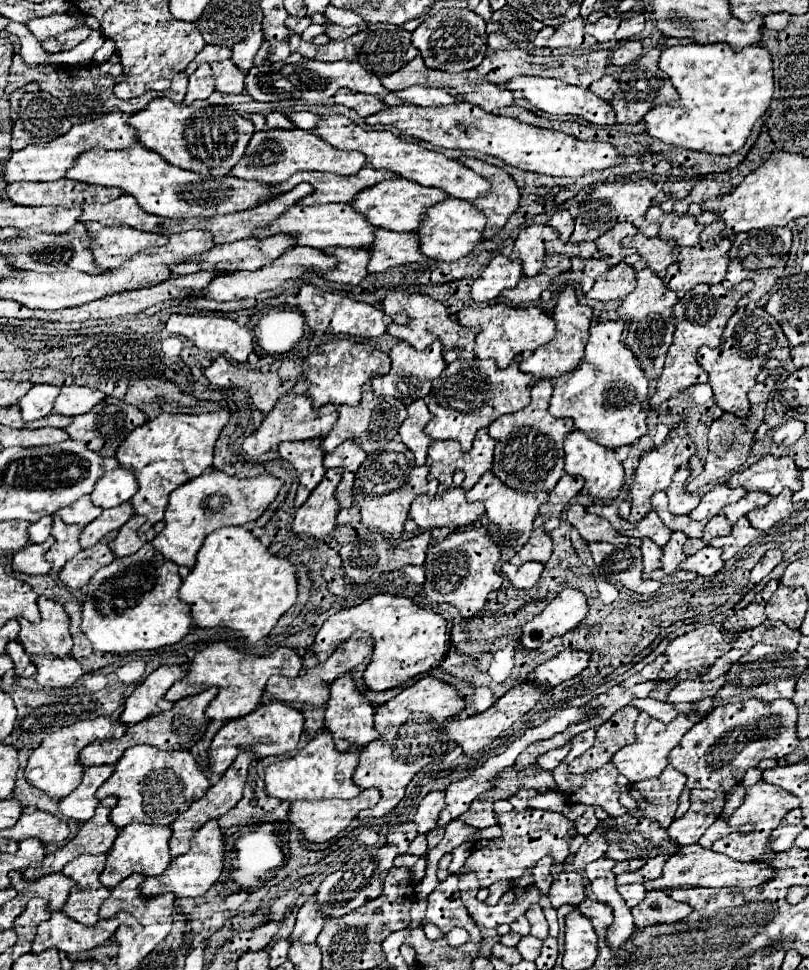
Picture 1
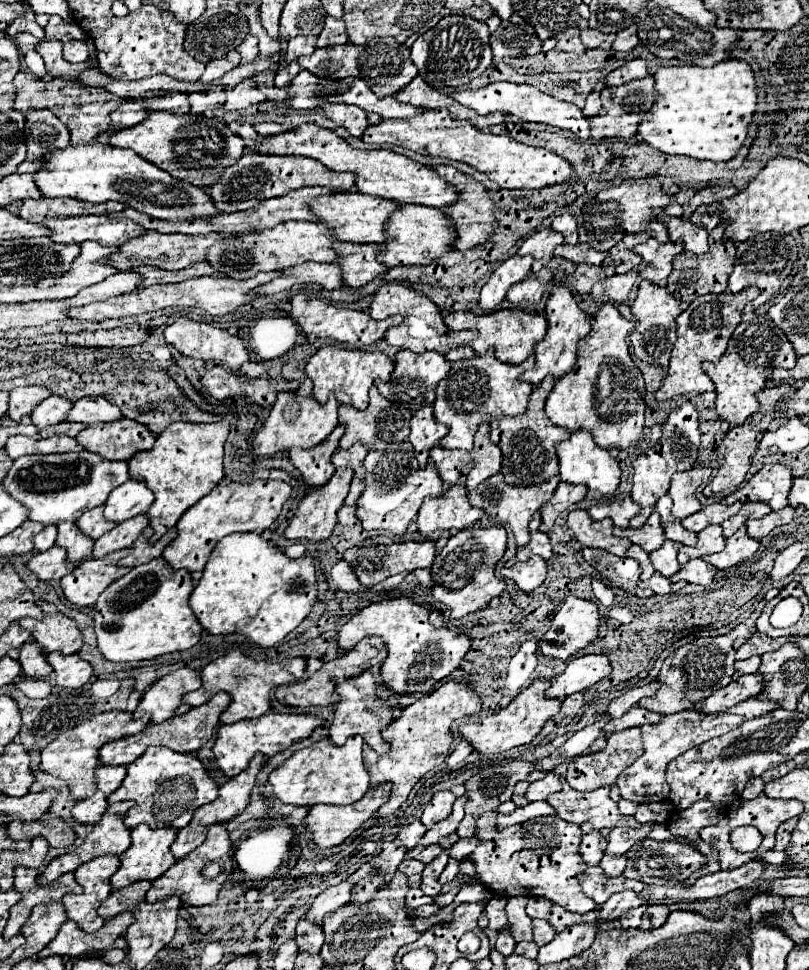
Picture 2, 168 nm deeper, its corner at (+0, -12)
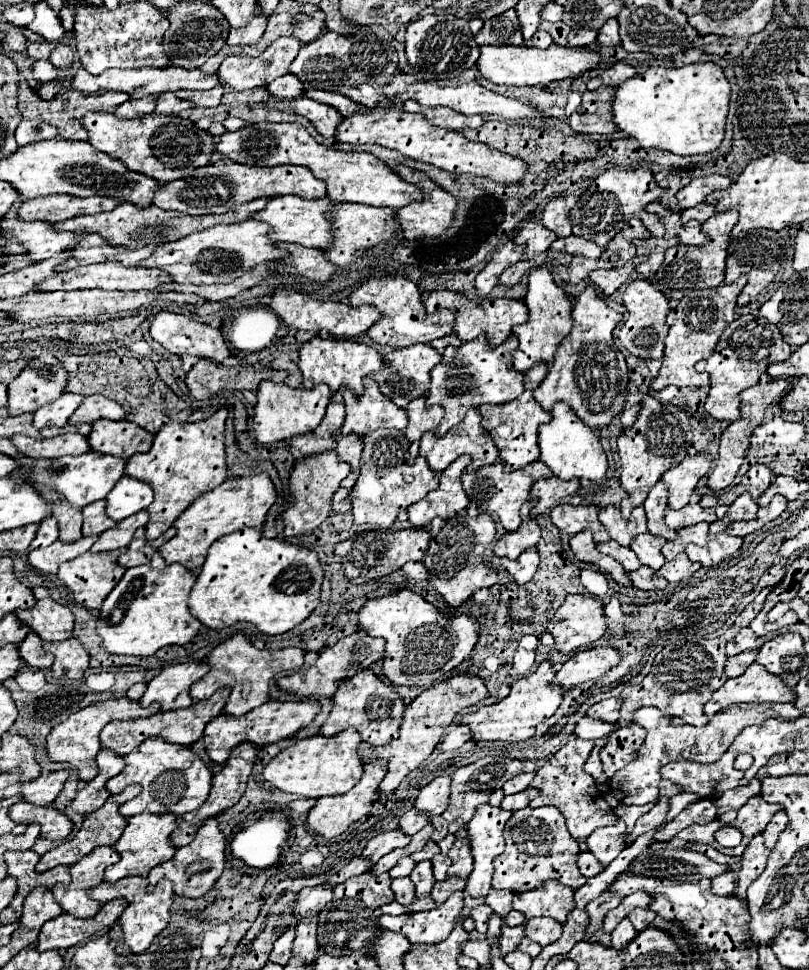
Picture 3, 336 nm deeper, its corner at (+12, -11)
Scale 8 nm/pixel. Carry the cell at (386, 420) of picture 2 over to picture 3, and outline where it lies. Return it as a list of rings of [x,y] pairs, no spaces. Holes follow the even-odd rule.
[[[365,379],[365,391],[361,397],[355,397],[349,389],[343,393],[345,397],[345,423],[341,427],[341,435],[367,435],[375,429],[405,429],[407,415],[401,407],[397,407],[391,399],[381,395],[377,383],[373,379]]]

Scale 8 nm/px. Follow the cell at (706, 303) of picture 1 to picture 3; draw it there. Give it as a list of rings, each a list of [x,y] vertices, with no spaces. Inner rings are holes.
[[[745,277],[731,285],[719,285],[715,289],[703,289],[703,291],[691,291],[689,295],[685,295],[679,301],[679,305],[675,309],[669,311],[667,325],[671,325],[671,327],[669,327],[669,335],[665,339],[663,365],[659,369],[657,379],[651,383],[653,391],[661,391],[667,385],[701,387],[701,385],[709,383],[709,375],[697,373],[693,367],[697,361],[713,355],[721,333],[733,321],[737,295],[741,293],[743,285],[745,285]]]

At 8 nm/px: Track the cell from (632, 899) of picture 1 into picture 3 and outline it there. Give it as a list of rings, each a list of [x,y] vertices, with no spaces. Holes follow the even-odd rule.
[[[621,919],[621,923],[613,929],[611,937],[613,937],[613,945],[623,947],[623,943],[629,943],[629,939],[633,939],[633,935],[637,935],[633,923],[629,923],[629,919]]]

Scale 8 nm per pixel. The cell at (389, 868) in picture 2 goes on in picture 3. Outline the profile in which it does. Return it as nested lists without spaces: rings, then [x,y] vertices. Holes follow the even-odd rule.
[[[399,829],[389,831],[389,833],[381,833],[381,835],[373,837],[373,839],[365,845],[361,859],[369,861],[369,865],[373,867],[385,853],[389,853],[389,851],[393,851],[393,849],[397,849],[397,847],[405,847],[409,841],[411,841],[411,837],[405,835],[405,833],[401,833]]]

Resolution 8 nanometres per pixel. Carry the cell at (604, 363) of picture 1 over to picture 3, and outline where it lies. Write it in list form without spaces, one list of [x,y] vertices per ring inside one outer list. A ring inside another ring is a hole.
[[[587,287],[575,301],[573,319],[573,331],[557,349],[547,377],[535,389],[535,399],[545,411],[551,411],[557,401],[563,401],[587,427],[601,429],[623,411],[627,401],[629,371],[625,357],[613,345],[613,329],[621,321],[621,315],[597,297],[593,287]]]

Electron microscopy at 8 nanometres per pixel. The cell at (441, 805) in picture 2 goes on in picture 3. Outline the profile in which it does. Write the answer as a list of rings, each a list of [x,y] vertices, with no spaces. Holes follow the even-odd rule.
[[[451,777],[433,779],[427,787],[419,791],[415,809],[423,811],[429,819],[435,815],[441,815],[449,803],[449,785],[451,785]]]

